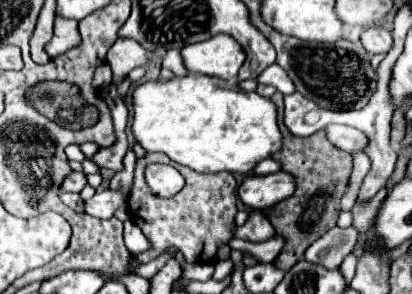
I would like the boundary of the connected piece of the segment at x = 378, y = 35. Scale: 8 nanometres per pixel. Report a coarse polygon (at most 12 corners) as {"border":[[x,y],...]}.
{"border":[[370,27],[362,33],[368,53],[388,53],[392,33],[384,27]]}

